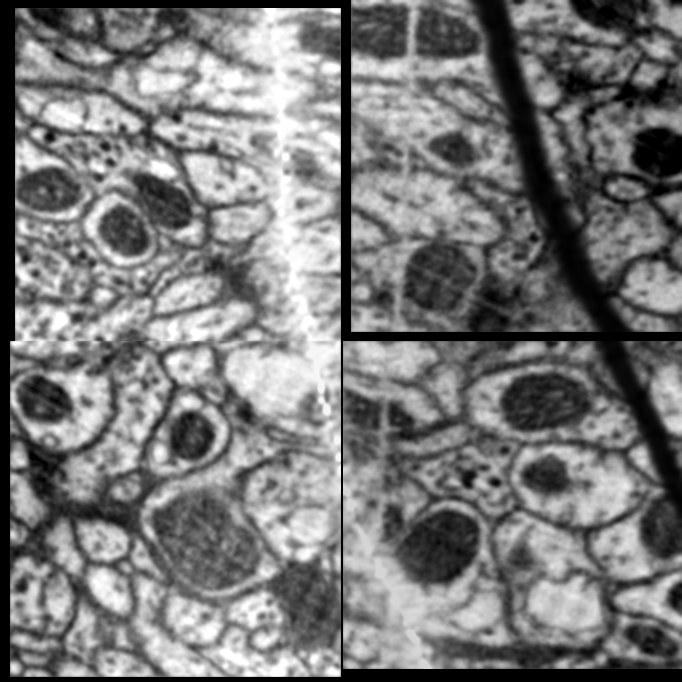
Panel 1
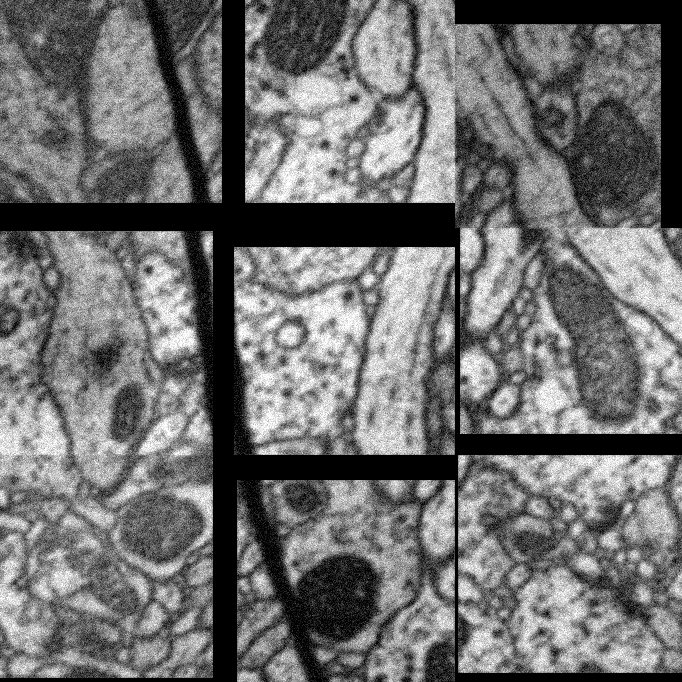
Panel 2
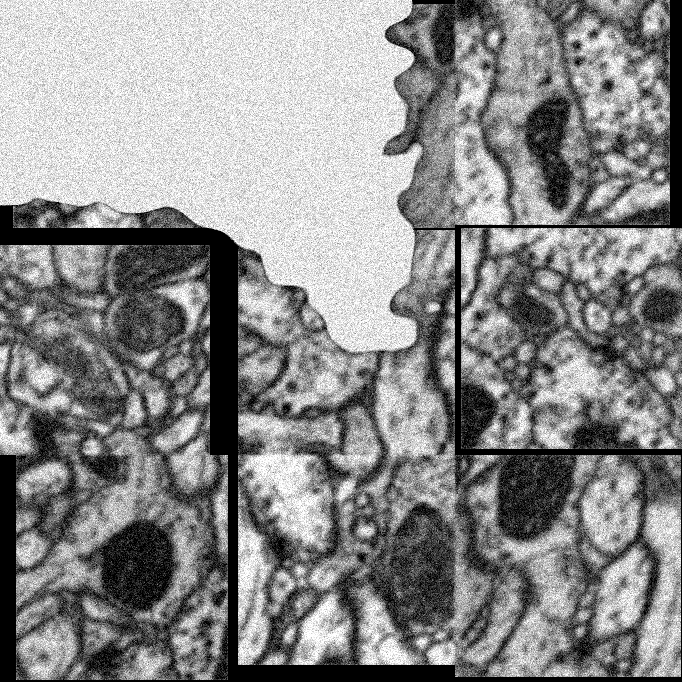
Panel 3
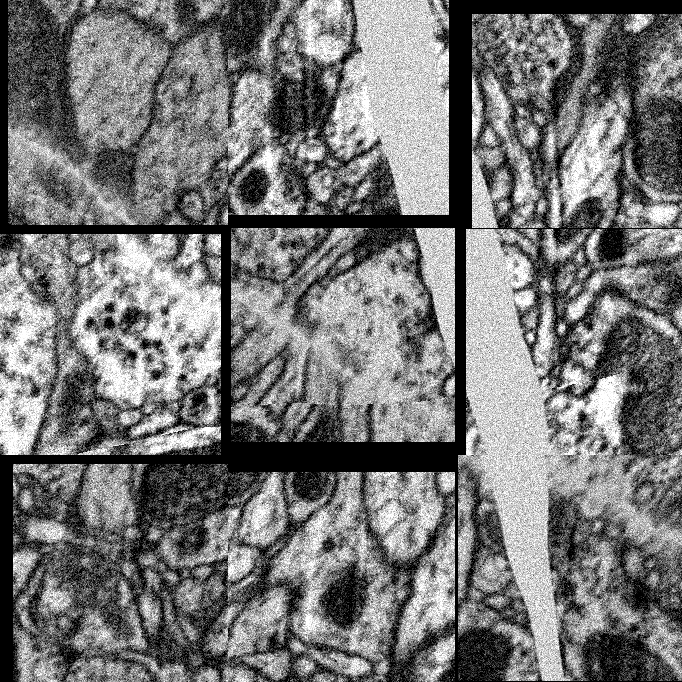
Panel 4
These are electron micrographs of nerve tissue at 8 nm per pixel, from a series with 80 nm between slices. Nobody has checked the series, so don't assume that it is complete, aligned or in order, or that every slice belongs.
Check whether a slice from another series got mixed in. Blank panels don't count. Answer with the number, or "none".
1

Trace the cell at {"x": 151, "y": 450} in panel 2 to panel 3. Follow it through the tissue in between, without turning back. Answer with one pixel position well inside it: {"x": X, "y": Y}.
{"x": 606, "y": 193}

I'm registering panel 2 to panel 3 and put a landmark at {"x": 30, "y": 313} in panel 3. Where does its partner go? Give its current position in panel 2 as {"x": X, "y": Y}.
{"x": 47, "y": 515}

